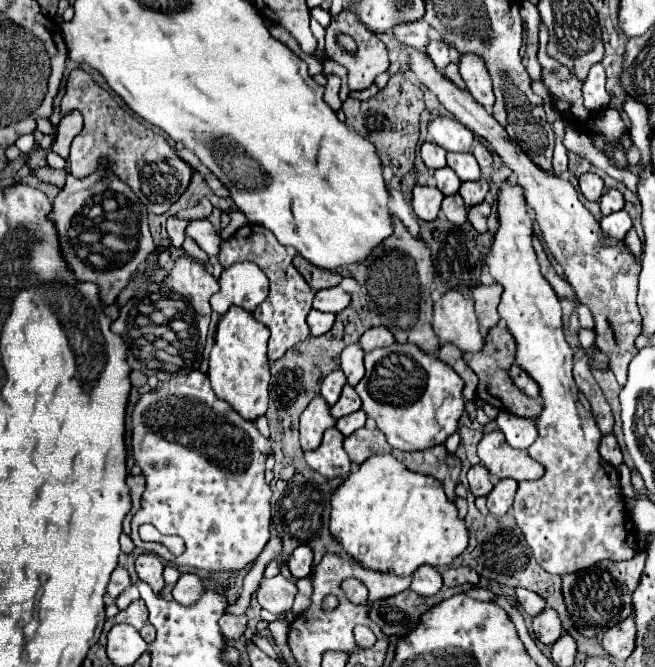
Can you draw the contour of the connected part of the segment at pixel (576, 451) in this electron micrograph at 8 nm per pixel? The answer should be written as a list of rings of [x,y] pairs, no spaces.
[[[505,180],[497,192],[497,208],[499,208],[499,228],[493,236],[491,252],[483,258],[483,266],[489,270],[495,282],[503,286],[503,300],[499,304],[499,316],[505,320],[507,328],[517,340],[517,364],[529,372],[529,376],[539,384],[543,398],[543,412],[539,414],[537,428],[539,438],[529,446],[529,456],[533,456],[539,464],[545,466],[543,478],[535,482],[521,482],[515,494],[513,510],[517,526],[521,528],[527,544],[533,550],[535,560],[549,574],[565,576],[569,572],[577,572],[589,568],[599,560],[629,560],[635,556],[637,546],[637,528],[625,512],[625,500],[619,486],[617,470],[603,462],[599,456],[599,438],[601,432],[595,424],[595,416],[577,400],[577,386],[573,380],[573,350],[565,342],[563,336],[563,314],[559,298],[555,296],[549,282],[541,276],[539,264],[531,246],[533,234],[533,216],[525,202],[523,188],[519,184],[511,184]]]

